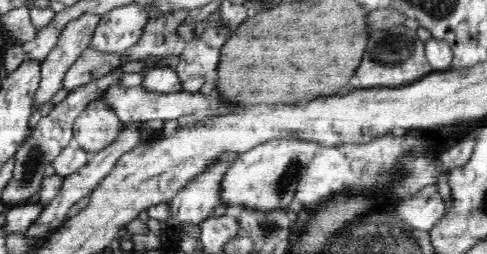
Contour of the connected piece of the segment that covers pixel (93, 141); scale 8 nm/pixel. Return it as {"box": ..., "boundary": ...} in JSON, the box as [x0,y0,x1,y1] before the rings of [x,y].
{"box":[73,99,122,154],"boundary":[[[102,99],[91,102],[73,123],[73,139],[89,154],[102,151],[118,137],[122,127],[114,111]]]}

